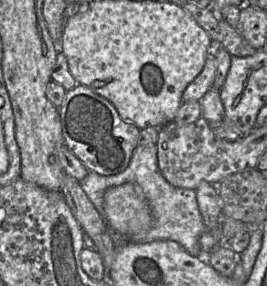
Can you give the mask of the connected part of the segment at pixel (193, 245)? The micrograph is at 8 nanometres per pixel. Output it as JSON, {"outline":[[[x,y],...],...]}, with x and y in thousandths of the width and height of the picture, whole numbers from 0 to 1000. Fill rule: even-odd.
{"outline":[[[584,500],[517,503],[494,535],[479,580],[457,601],[393,615],[330,598],[322,619],[300,633],[303,654],[386,762],[393,668],[412,654],[464,640],[498,640],[532,661],[569,741],[573,787],[558,804],[513,822],[442,829],[449,839],[502,850],[648,839],[689,864],[719,895],[783,916],[790,881],[760,878],[745,853],[745,832],[772,808],[772,794],[742,724],[734,664],[655,654],[618,626],[592,584]]]}

